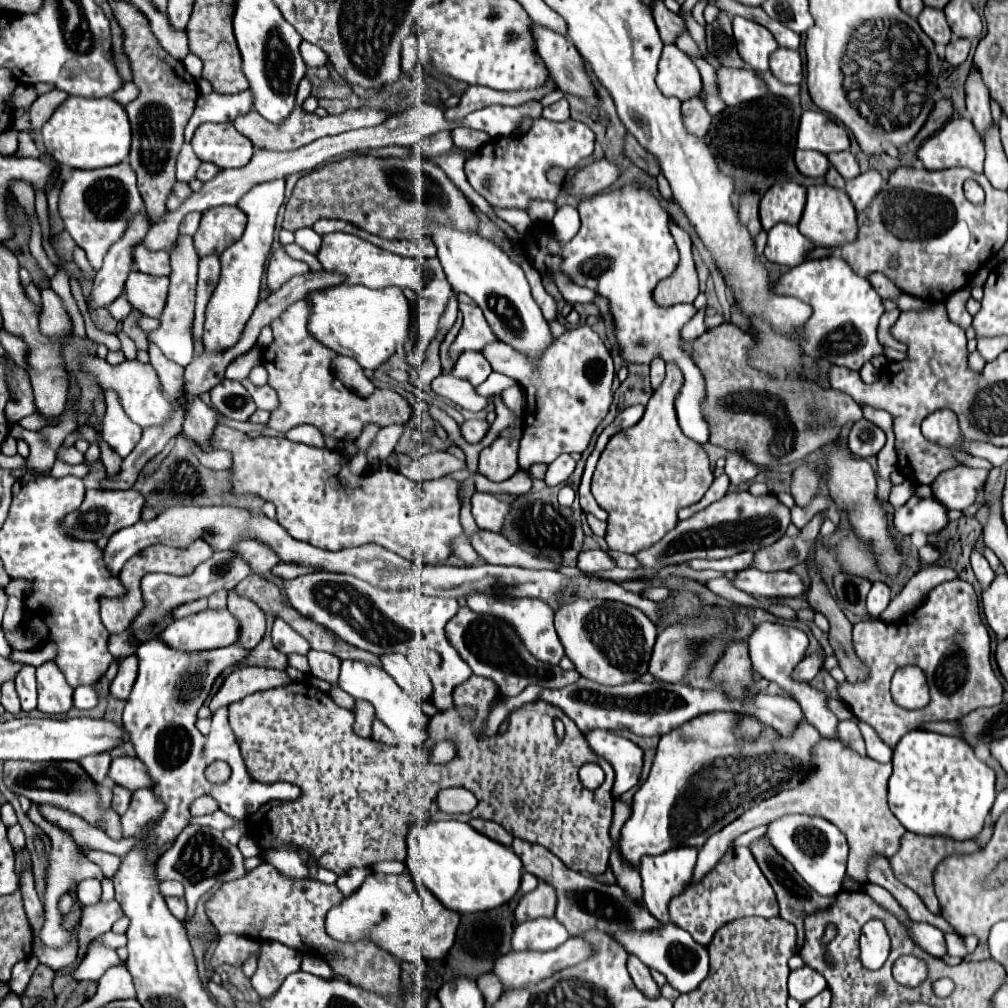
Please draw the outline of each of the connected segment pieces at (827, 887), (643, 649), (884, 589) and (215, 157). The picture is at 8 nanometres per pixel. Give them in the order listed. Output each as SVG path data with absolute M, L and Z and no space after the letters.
M786 815L770 823L768 833L770 843L778 849L784 859L792 863L796 873L820 895L836 895L841 890L842 879L846 875L848 843L844 833L822 817L810 815Z
M576 599L556 611L554 625L566 657L574 663L576 671L590 681L608 687L626 685L648 671L658 629L636 607L608 599Z
M876 581L868 593L868 599L866 599L866 607L868 607L868 613L872 617L880 617L880 613L888 607L892 599L892 593L890 593L890 587L882 581Z
M202 123L192 137L192 149L200 161L230 169L246 165L254 145L232 123Z

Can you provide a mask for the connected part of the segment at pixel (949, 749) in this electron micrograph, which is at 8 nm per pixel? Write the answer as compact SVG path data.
M914 729L894 747L894 773L888 787L888 803L898 821L916 835L942 835L950 839L976 839L994 805L994 771L974 755L974 749L962 737Z

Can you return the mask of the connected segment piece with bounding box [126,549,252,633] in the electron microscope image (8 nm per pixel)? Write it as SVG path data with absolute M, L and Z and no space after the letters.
M234 549L228 551L220 551L214 553L208 561L204 561L194 573L186 575L186 577L174 577L174 575L166 575L166 573L148 573L142 577L142 599L144 599L144 607L138 613L138 617L134 617L134 621L128 625L128 633L134 631L142 631L142 629L150 629L154 633L154 629L162 623L166 623L172 615L172 611L188 601L196 601L202 597L210 597L212 593L224 589L230 591L234 589L242 579L246 579L250 575L250 567L246 565L246 561L242 561Z

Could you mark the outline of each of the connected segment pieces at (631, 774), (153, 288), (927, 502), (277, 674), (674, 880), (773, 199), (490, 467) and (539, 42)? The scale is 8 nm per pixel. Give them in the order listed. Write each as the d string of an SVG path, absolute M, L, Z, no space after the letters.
M604 729L588 731L586 741L594 753L608 759L610 765L614 767L616 771L616 781L612 789L614 797L620 797L638 783L642 771L642 757L644 757L644 751L638 745Z
M132 269L126 281L126 299L148 317L160 317L168 299L168 277L148 277Z
M912 497L894 513L894 529L902 535L922 531L926 535L938 533L946 527L946 509L936 499Z
M234 667L234 671L224 679L222 687L214 693L210 701L210 713L220 707L228 707L230 703L244 699L250 693L280 687L290 683L286 671L270 669L270 667Z
M676 847L676 849L670 849L668 853L662 853L656 857L644 857L644 861L640 861L644 905L660 923L670 923L668 903L672 897L680 895L682 889L688 885L688 881L692 877L692 869L696 865L696 855L698 855L696 847Z
M776 183L760 199L760 221L768 231L776 223L796 225L806 203L806 187L798 183Z
M498 437L490 447L484 447L480 451L480 463L478 473L488 477L490 481L506 481L518 471L518 445L514 441Z
M532 23L532 37L540 57L544 59L548 71L552 73L556 85L562 91L584 97L588 103L596 103L596 93L584 71L584 61L574 45L554 29Z

